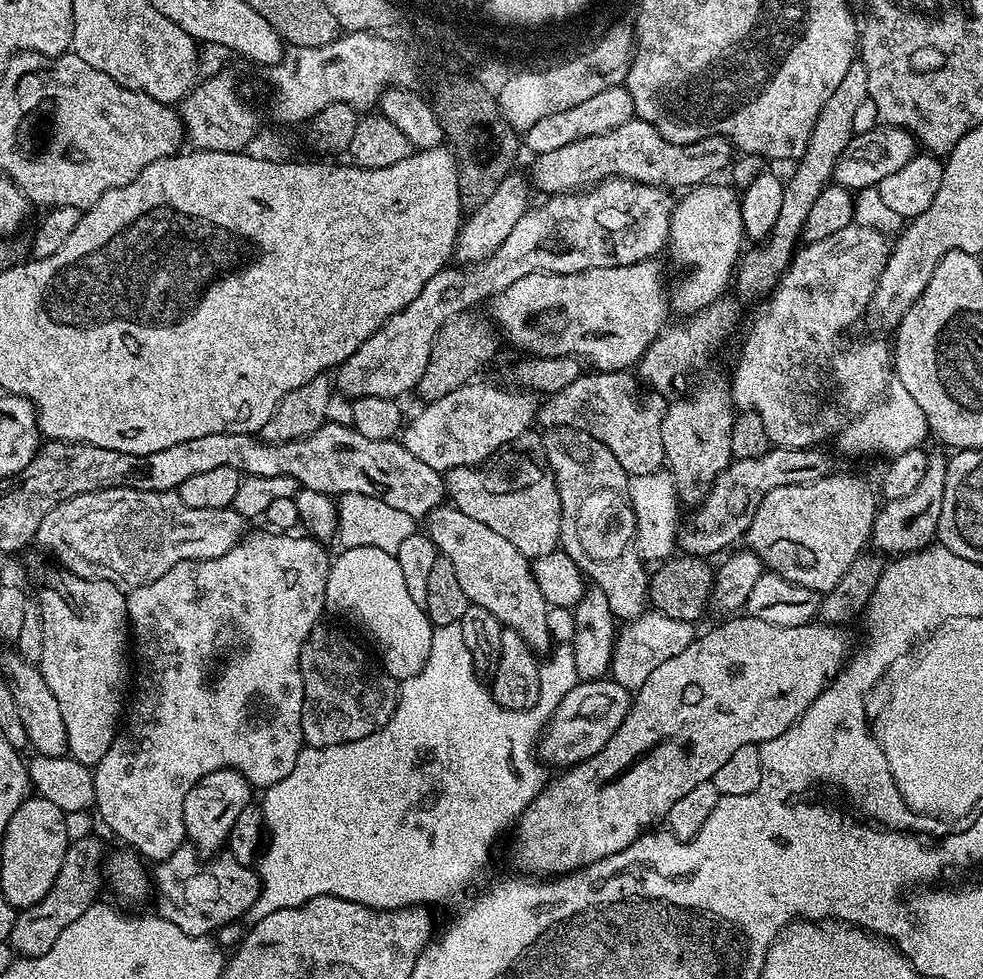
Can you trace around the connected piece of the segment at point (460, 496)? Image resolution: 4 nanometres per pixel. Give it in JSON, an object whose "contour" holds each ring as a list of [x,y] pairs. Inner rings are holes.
{"contour":[[[539,431],[518,434],[518,438],[503,444],[484,463],[451,468],[443,473],[443,477],[451,507],[502,534],[502,538],[511,542],[523,556],[545,556],[560,548],[562,502],[558,498],[552,467],[546,458],[544,437]]]}

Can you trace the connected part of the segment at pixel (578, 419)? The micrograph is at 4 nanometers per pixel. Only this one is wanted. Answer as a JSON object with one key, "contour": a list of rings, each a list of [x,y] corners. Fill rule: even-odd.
{"contour":[[[592,370],[589,373],[589,376],[588,373],[581,374],[574,382],[570,382],[570,386],[566,386],[566,390],[551,393],[541,403],[540,410],[536,414],[536,424],[577,428],[594,438],[598,438],[598,442],[602,442],[602,446],[606,446],[606,450],[610,450],[610,454],[614,454],[614,458],[618,458],[618,466],[622,466],[622,470],[627,472],[629,477],[645,476],[661,471],[664,464],[662,418],[666,407],[665,397],[660,394],[647,394],[648,396],[644,396],[640,400],[639,394],[636,393],[637,377],[628,370],[622,372]]]}

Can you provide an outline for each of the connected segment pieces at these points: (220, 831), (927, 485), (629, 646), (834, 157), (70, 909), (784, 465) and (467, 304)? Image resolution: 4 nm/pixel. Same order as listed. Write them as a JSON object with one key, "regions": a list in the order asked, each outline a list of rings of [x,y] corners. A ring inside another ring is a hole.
{"regions":[[[[235,768],[214,770],[192,787],[184,799],[184,835],[197,853],[216,854],[227,845],[228,835],[238,814],[242,814],[242,810],[253,803],[252,792],[254,793],[253,785]]],[[[929,455],[928,465],[922,474],[922,482],[914,486],[914,491],[906,494],[906,498],[894,498],[879,505],[870,539],[871,547],[877,553],[915,554],[929,547],[937,539],[936,531],[938,518],[942,518],[942,494],[946,490],[947,469],[948,460],[945,457]]],[[[648,610],[641,616],[627,621],[615,637],[610,674],[624,689],[635,692],[642,686],[657,666],[662,666],[672,657],[692,644],[696,638],[695,625],[689,620],[669,618],[658,611]]],[[[854,62],[850,70],[846,70],[834,94],[826,98],[826,106],[822,106],[814,122],[810,142],[803,156],[795,161],[793,168],[796,169],[793,170],[792,177],[787,177],[782,194],[782,207],[778,210],[778,222],[774,222],[774,230],[770,230],[770,234],[763,242],[752,246],[749,252],[747,249],[739,257],[734,268],[734,285],[736,284],[738,291],[745,292],[748,296],[761,295],[760,297],[763,297],[771,293],[780,280],[780,275],[792,265],[792,258],[796,255],[798,245],[804,235],[806,214],[810,214],[810,209],[813,208],[814,201],[818,199],[818,194],[822,194],[822,190],[827,188],[833,179],[838,158],[842,150],[846,150],[846,146],[852,141],[854,135],[854,114],[858,111],[858,106],[868,99],[866,66]]],[[[93,834],[80,841],[69,843],[66,858],[62,858],[62,870],[58,870],[58,878],[54,878],[54,886],[46,890],[46,898],[42,902],[34,902],[34,906],[23,909],[14,922],[14,930],[10,930],[8,944],[15,955],[20,958],[35,958],[46,954],[54,942],[58,942],[58,934],[90,910],[90,906],[101,899],[100,883],[106,880],[106,853],[104,844]]],[[[769,447],[762,458],[733,459],[717,480],[707,498],[695,509],[696,512],[688,521],[683,521],[678,532],[678,548],[689,556],[712,558],[715,552],[723,553],[731,549],[736,539],[747,533],[750,522],[766,494],[778,490],[778,486],[794,486],[814,482],[829,475],[828,456],[819,447],[811,448],[778,448]]],[[[613,178],[578,192],[561,192],[559,196],[548,196],[541,200],[544,201],[537,208],[536,205],[529,207],[522,218],[518,218],[518,226],[506,234],[502,246],[498,246],[498,250],[494,250],[494,254],[482,263],[471,265],[470,270],[464,266],[445,266],[441,272],[434,274],[434,278],[426,282],[422,294],[418,294],[410,306],[398,310],[398,314],[391,316],[374,335],[362,342],[362,346],[358,346],[358,350],[354,350],[354,354],[350,354],[345,364],[335,369],[335,387],[352,400],[401,398],[411,388],[413,391],[419,385],[422,374],[426,374],[430,350],[440,327],[458,313],[475,309],[479,300],[491,301],[499,292],[506,290],[510,282],[518,282],[518,278],[526,278],[526,274],[539,272],[574,274],[582,270],[594,270],[598,266],[626,266],[639,260],[659,257],[659,252],[665,251],[674,207],[674,196],[669,189]]]]}

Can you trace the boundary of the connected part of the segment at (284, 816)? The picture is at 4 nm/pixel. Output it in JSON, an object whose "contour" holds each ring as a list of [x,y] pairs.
{"contour":[[[459,624],[441,628],[433,627],[430,658],[426,658],[426,666],[422,666],[422,670],[414,674],[414,678],[403,681],[399,685],[396,709],[386,722],[386,726],[382,726],[366,738],[358,738],[354,742],[346,742],[338,746],[326,746],[325,748],[305,746],[298,754],[298,762],[294,762],[294,770],[290,770],[290,774],[286,774],[282,782],[271,784],[263,789],[262,811],[266,829],[266,847],[258,856],[260,893],[252,907],[251,919],[261,920],[274,910],[300,908],[306,902],[319,896],[337,896],[381,912],[391,912],[394,908],[433,906],[432,904],[444,904],[447,900],[454,899],[487,866],[488,851],[495,846],[500,832],[506,831],[508,827],[509,831],[519,821],[525,804],[531,802],[546,786],[546,779],[544,780],[546,768],[538,759],[537,752],[540,734],[544,730],[544,725],[554,714],[558,702],[562,702],[562,698],[570,694],[570,690],[578,683],[571,647],[558,648],[547,657],[548,661],[540,664],[540,702],[530,706],[524,712],[515,712],[498,706],[498,702],[494,702],[491,691],[485,685],[484,688],[480,685],[481,677],[471,660],[470,650],[466,648],[466,643],[462,640],[462,630]]]}

